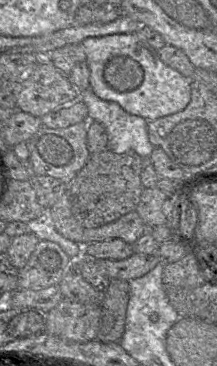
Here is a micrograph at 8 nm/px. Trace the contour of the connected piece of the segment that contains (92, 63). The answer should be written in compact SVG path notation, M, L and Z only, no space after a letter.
M136 33L89 37L81 44L90 70L89 89L98 98L117 103L147 121L178 113L189 104L191 79L166 65L157 50Z

